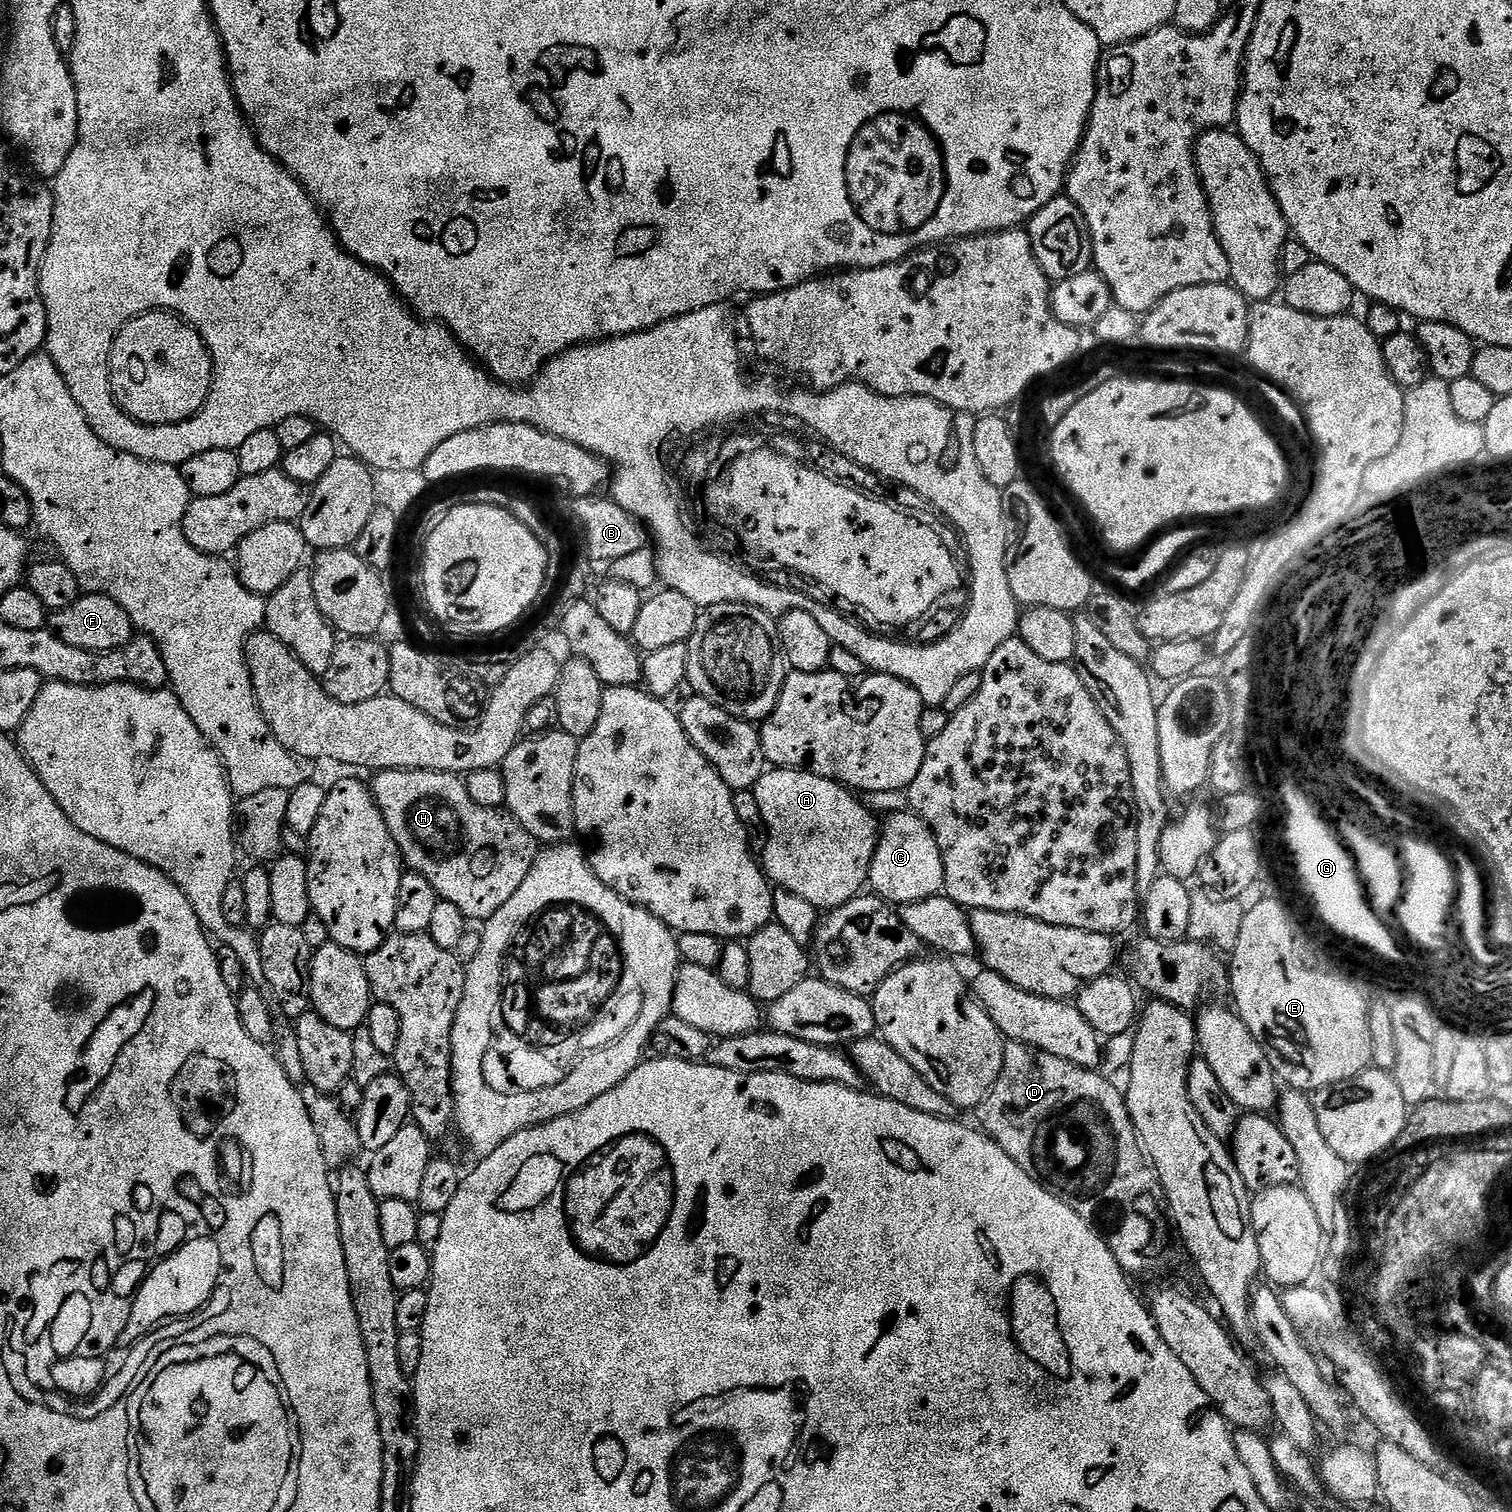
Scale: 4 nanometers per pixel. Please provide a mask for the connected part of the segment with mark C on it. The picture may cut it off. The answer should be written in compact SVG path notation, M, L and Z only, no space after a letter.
M903 811L883 821L880 841L876 843L876 853L868 871L871 891L893 906L913 904L941 895L944 890L942 854L930 826L915 812Z

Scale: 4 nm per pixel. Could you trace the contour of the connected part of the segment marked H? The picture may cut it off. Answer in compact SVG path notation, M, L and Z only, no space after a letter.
M389 768L375 773L370 780L372 796L400 851L400 858L411 871L422 874L442 900L454 902L472 922L483 922L506 902L514 890L526 882L530 866L540 855L541 845L507 811L478 806L466 790L463 779L454 772L431 772L417 768Z

